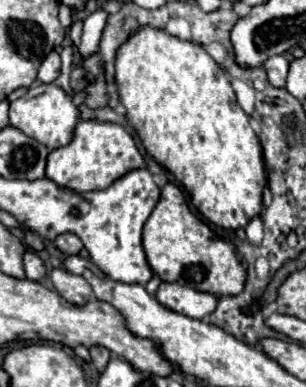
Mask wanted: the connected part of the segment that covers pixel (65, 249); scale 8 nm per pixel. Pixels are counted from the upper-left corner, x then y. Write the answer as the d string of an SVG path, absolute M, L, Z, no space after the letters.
M70 233L58 235L54 243L56 243L56 247L58 247L62 253L66 253L66 255L76 255L76 253L80 253L80 249L84 247L82 241L80 241L76 235L70 235Z

